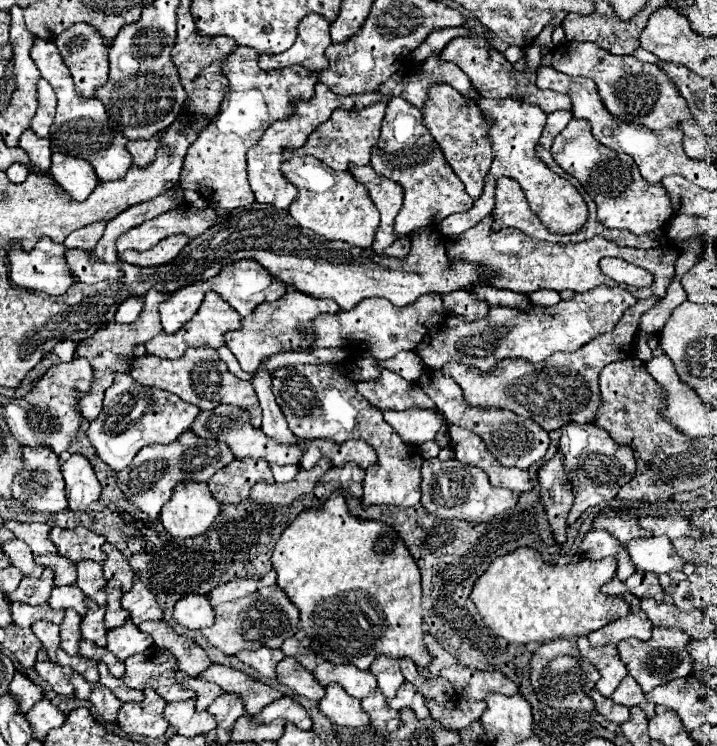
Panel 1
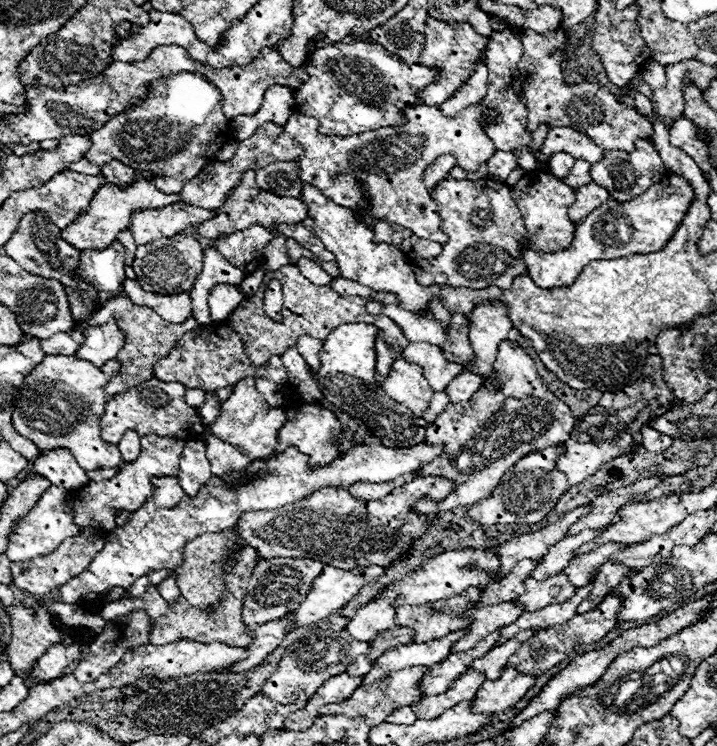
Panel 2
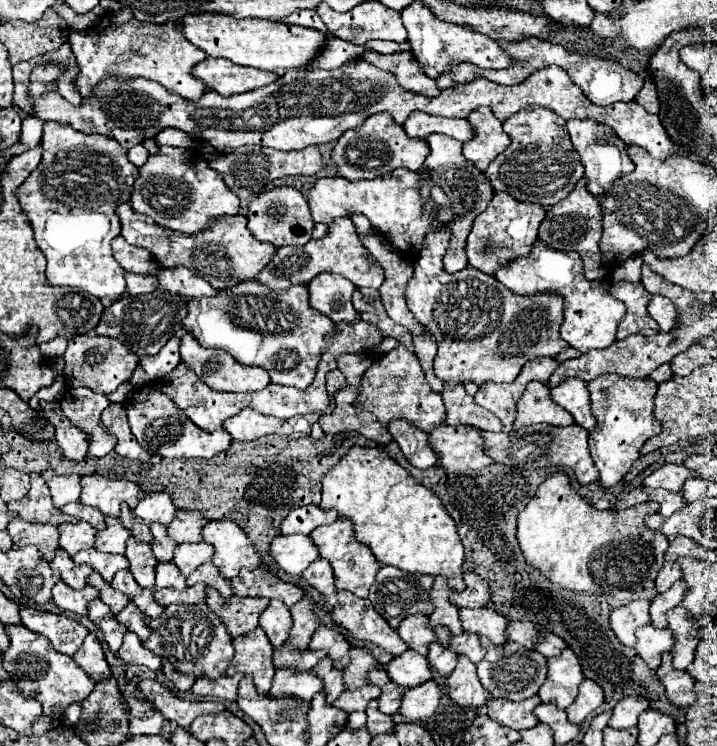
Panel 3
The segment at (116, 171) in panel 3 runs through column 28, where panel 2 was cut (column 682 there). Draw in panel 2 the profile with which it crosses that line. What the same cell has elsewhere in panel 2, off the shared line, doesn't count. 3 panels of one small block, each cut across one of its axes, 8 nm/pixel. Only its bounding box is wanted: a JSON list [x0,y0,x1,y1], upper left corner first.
[524,174,694,290]

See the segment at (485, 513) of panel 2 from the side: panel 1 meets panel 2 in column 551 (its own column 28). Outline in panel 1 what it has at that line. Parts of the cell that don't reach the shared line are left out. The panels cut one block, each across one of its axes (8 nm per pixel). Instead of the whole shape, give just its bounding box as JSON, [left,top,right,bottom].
[10,446,68,514]

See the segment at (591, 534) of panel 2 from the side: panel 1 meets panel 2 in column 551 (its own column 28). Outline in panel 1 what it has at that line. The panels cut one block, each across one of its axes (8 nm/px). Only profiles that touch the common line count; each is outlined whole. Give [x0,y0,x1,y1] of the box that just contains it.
[2,540,42,576]

